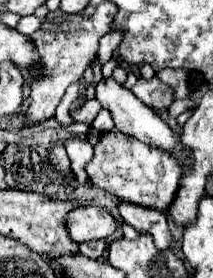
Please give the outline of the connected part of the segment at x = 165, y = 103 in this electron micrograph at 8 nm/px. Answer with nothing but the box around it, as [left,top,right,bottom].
[130,76,174,112]

